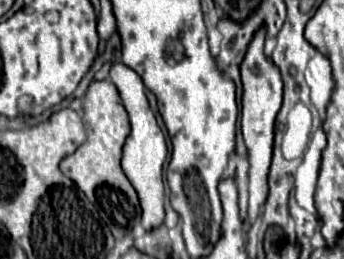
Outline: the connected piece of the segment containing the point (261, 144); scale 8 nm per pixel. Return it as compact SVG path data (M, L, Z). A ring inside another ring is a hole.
M260 26L246 50L246 56L240 64L242 74L242 134L248 148L250 158L250 200L248 200L248 222L254 222L258 216L258 208L266 202L268 194L268 168L272 160L272 144L274 144L274 120L282 106L282 78L278 66L264 54L264 38L266 26ZM258 66L260 72L252 72L250 68Z

